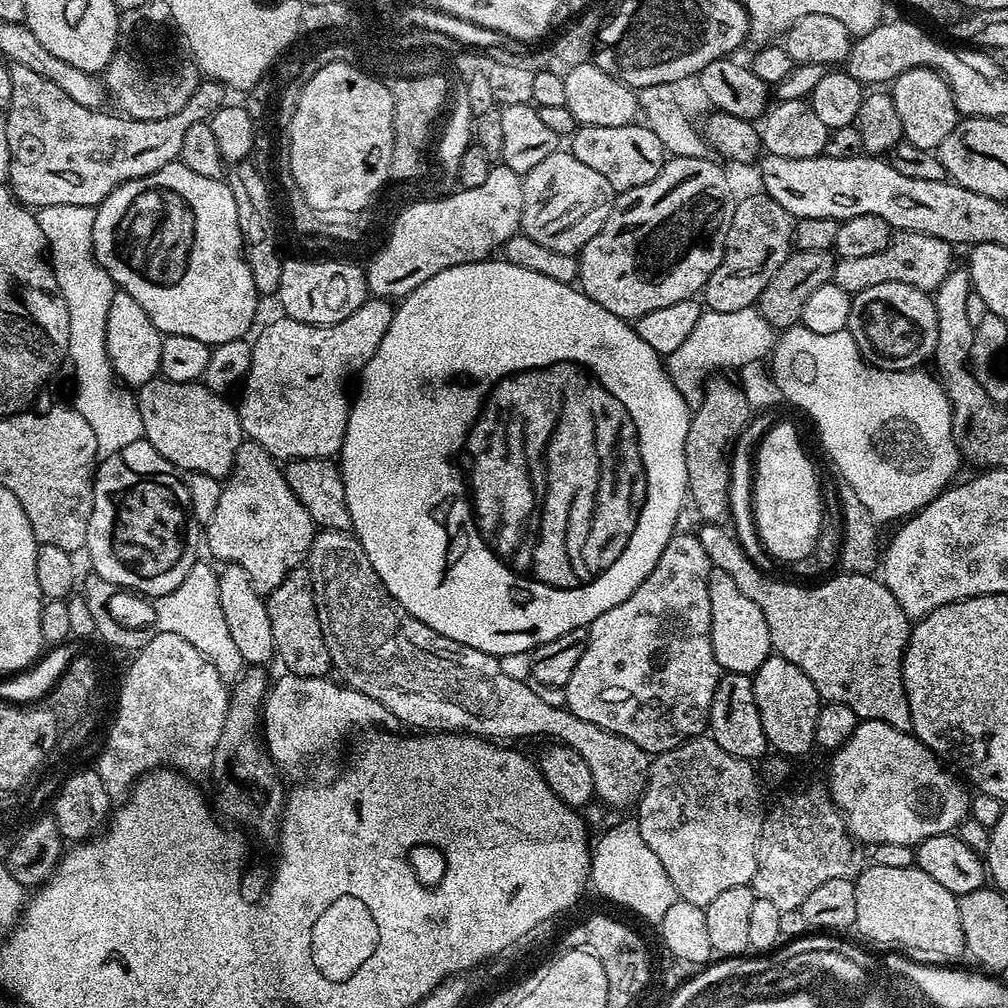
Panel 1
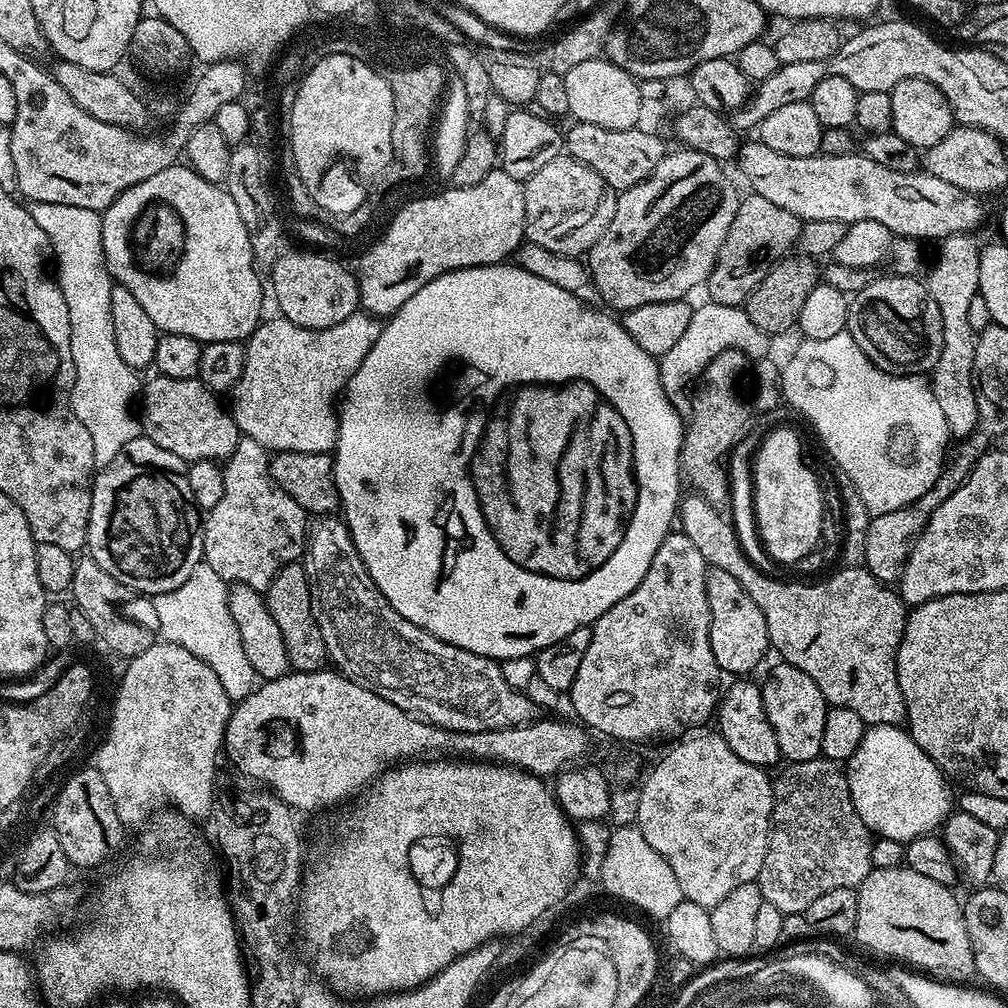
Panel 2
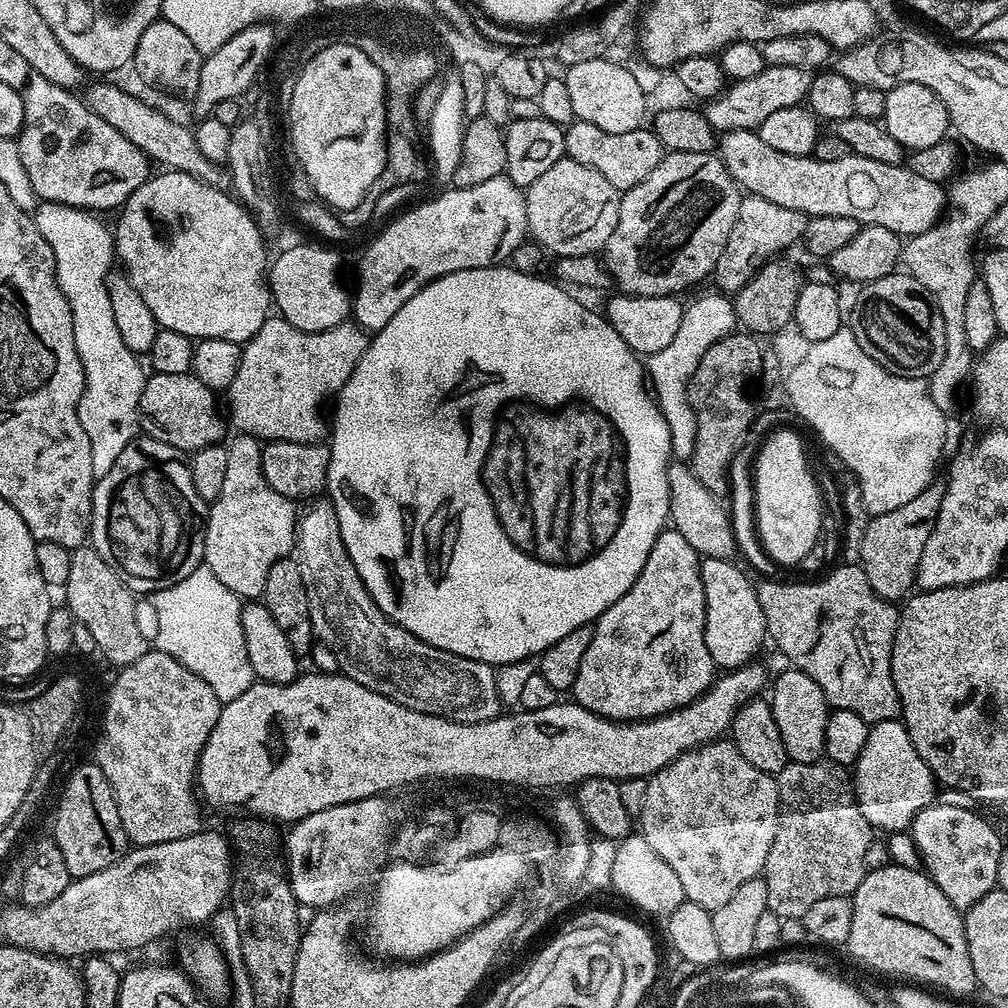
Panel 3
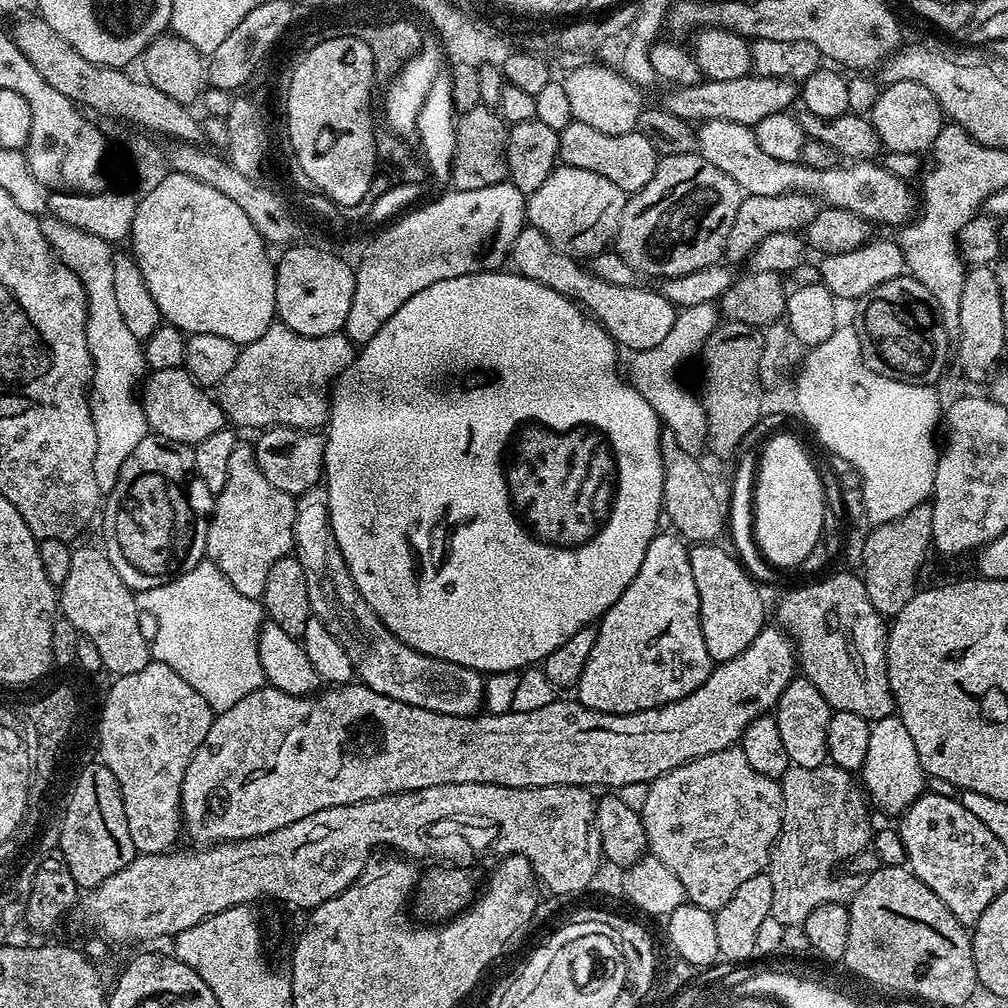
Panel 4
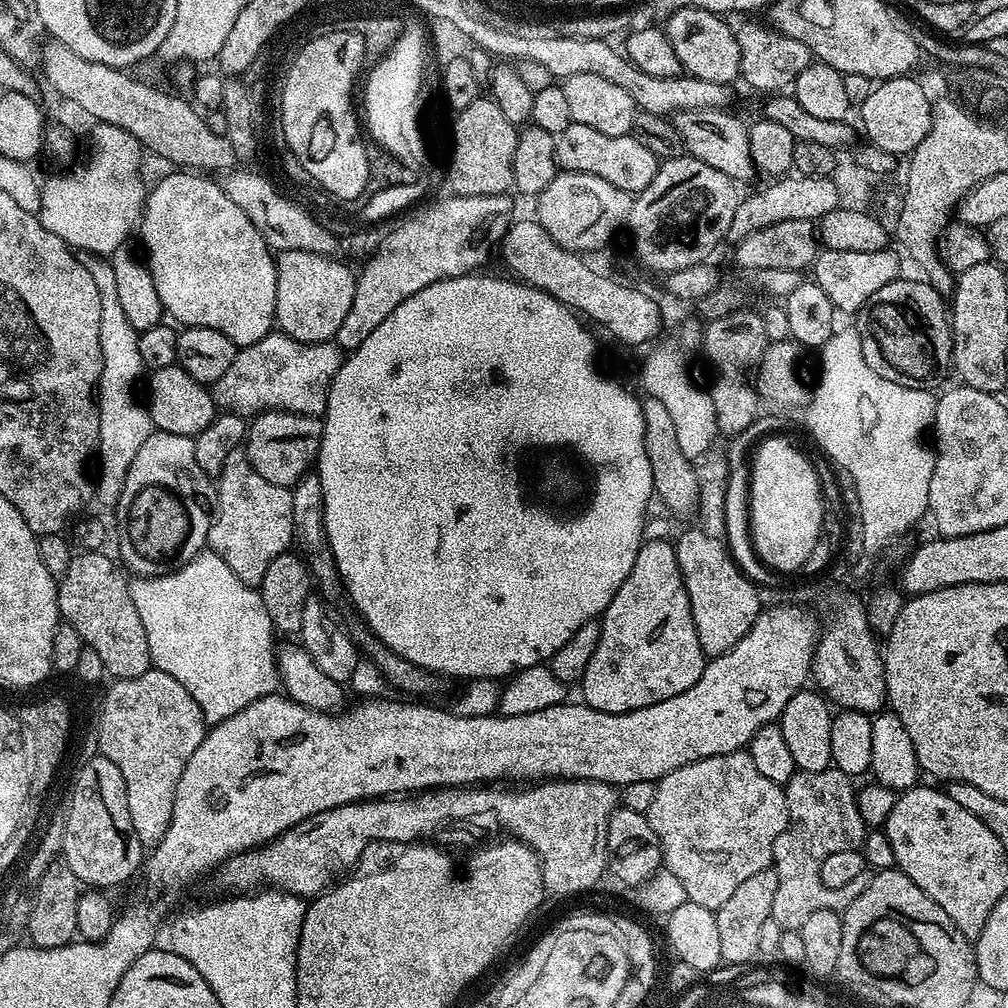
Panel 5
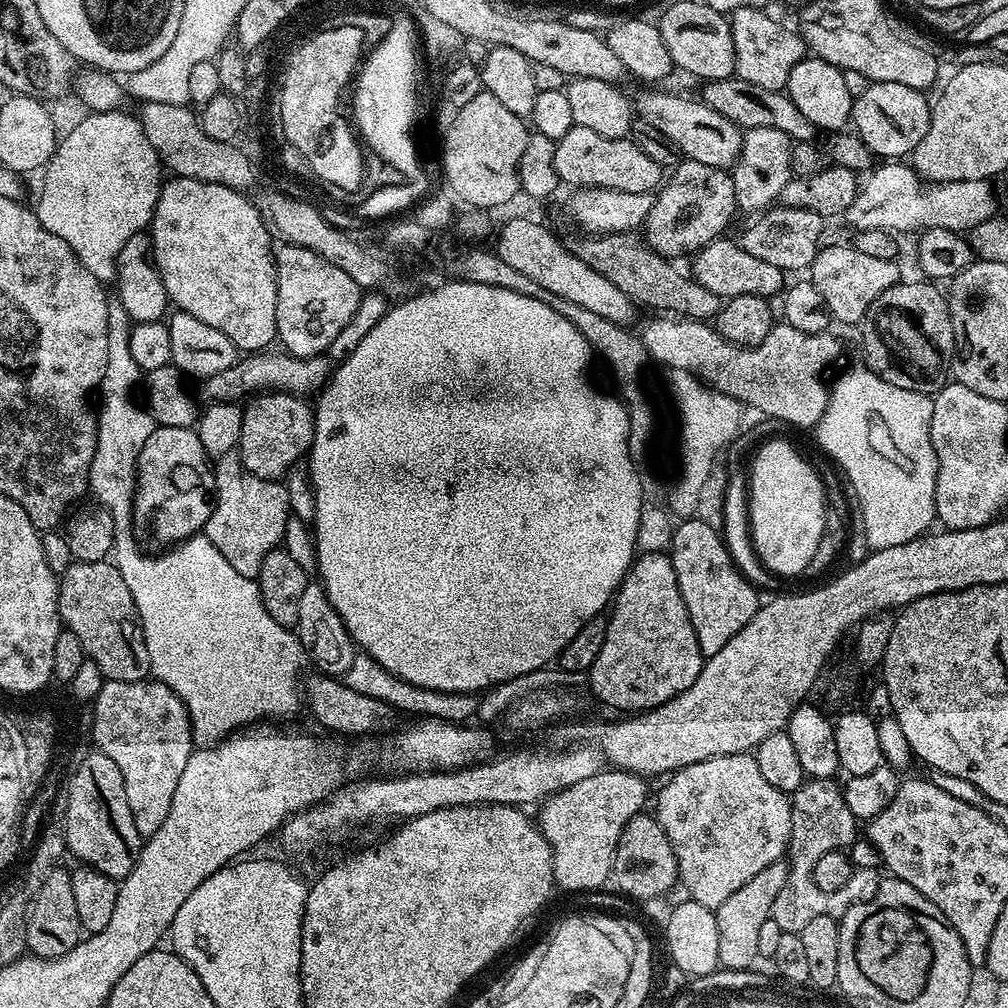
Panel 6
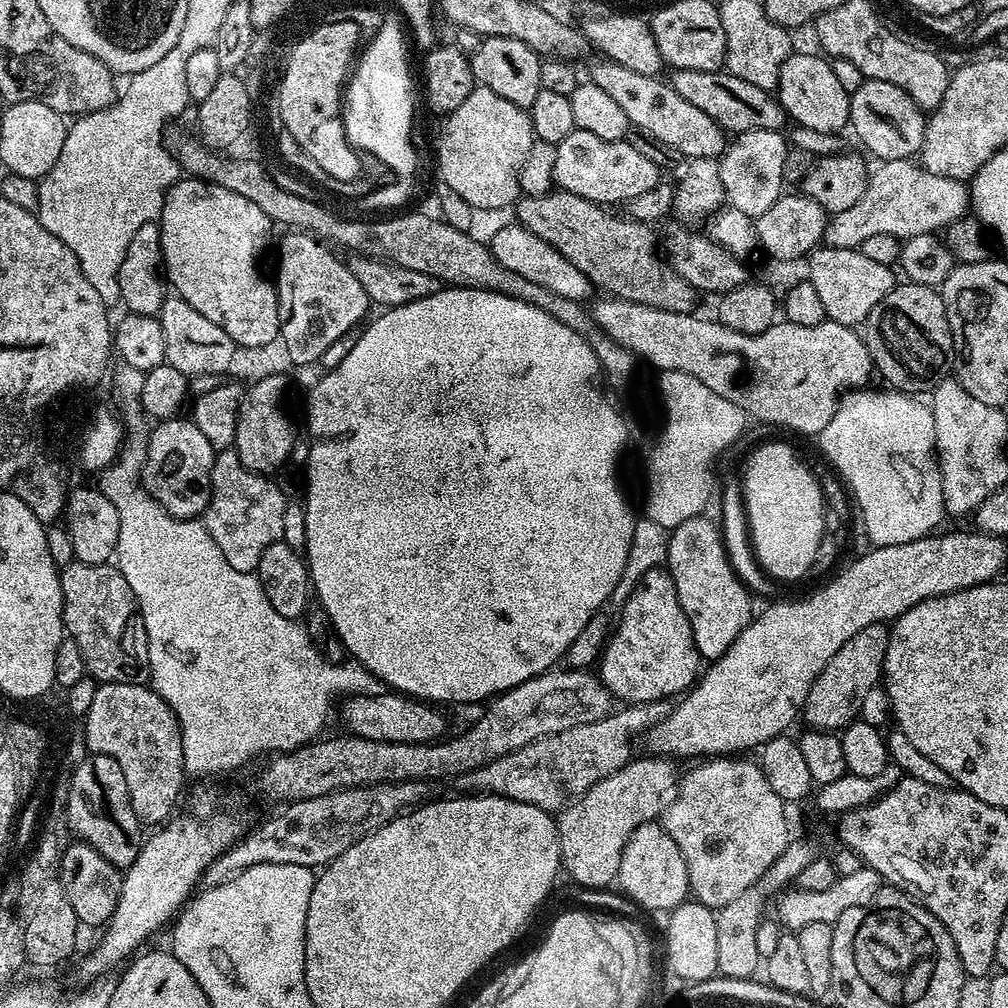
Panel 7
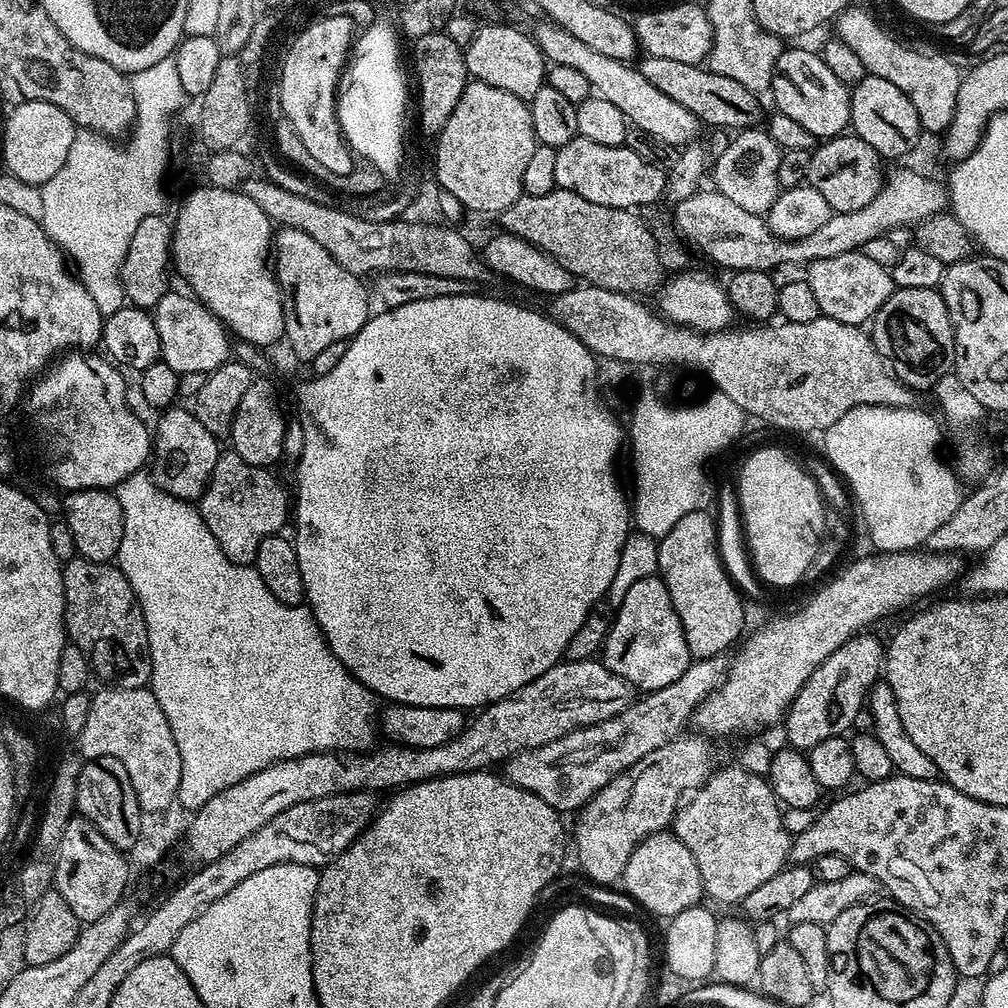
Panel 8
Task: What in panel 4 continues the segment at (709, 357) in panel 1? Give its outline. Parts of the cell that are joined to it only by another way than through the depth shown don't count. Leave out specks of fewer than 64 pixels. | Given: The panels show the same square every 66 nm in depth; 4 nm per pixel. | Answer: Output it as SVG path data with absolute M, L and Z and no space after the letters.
M703 304L679 309L674 318L674 326L670 334L666 334L663 342L645 352L635 353L632 359L631 387L640 393L640 397L656 412L656 417L663 427L669 428L678 438L682 450L699 457L700 451L708 444L708 427L706 414L699 402L694 402L694 396L688 393L688 384L684 381L684 371L692 359L699 357L704 351L704 343L710 334L721 323L722 316L716 304Z

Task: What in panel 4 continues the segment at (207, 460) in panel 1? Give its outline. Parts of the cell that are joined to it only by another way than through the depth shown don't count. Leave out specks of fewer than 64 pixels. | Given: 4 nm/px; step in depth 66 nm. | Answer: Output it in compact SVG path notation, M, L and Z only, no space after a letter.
M185 368L149 371L142 384L142 407L149 429L164 440L195 446L202 438L225 427L226 417L219 403L207 396L205 389Z

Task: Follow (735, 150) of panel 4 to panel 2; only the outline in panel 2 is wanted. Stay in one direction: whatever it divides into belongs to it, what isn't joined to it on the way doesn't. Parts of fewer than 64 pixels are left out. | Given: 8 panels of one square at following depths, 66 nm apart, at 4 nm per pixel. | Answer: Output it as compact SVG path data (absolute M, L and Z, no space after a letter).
M758 138L741 143L738 153L738 165L744 171L748 184L753 193L770 202L774 206L782 206L782 210L790 210L800 221L833 220L849 225L859 220L873 220L882 222L886 230L890 230L893 237L907 238L917 242L933 240L939 242L947 236L972 234L976 227L984 220L984 208L977 193L967 192L958 186L950 186L950 182L942 182L942 178L934 178L930 173L917 170L915 172L899 172L898 170L886 170L886 166L878 166L870 157L863 154L853 154L834 158L817 154L810 157L788 157L778 150L770 150Z

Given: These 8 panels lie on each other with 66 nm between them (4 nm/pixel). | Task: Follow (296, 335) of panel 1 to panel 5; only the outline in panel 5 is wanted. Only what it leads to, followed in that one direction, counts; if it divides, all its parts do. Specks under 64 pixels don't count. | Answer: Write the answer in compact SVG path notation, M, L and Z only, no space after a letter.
M273 330L266 334L266 338L245 344L237 351L234 362L230 362L230 370L211 385L212 401L217 409L245 418L255 418L261 412L297 412L303 416L319 417L328 407L328 387L345 359L345 353L335 342L307 344L290 338L285 332Z

